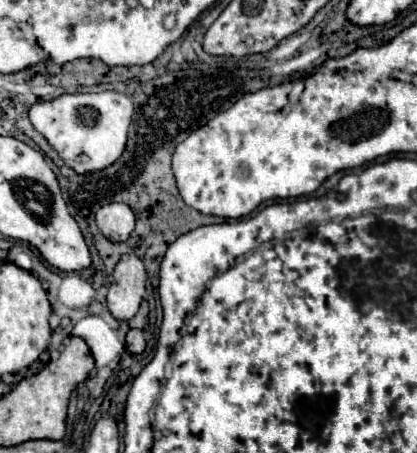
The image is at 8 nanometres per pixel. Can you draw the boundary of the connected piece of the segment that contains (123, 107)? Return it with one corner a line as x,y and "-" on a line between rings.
113,90
97,94
63,94
53,100
37,102
29,108
31,124
59,152
63,162
79,174
111,166
125,150
127,130
133,116
129,96

